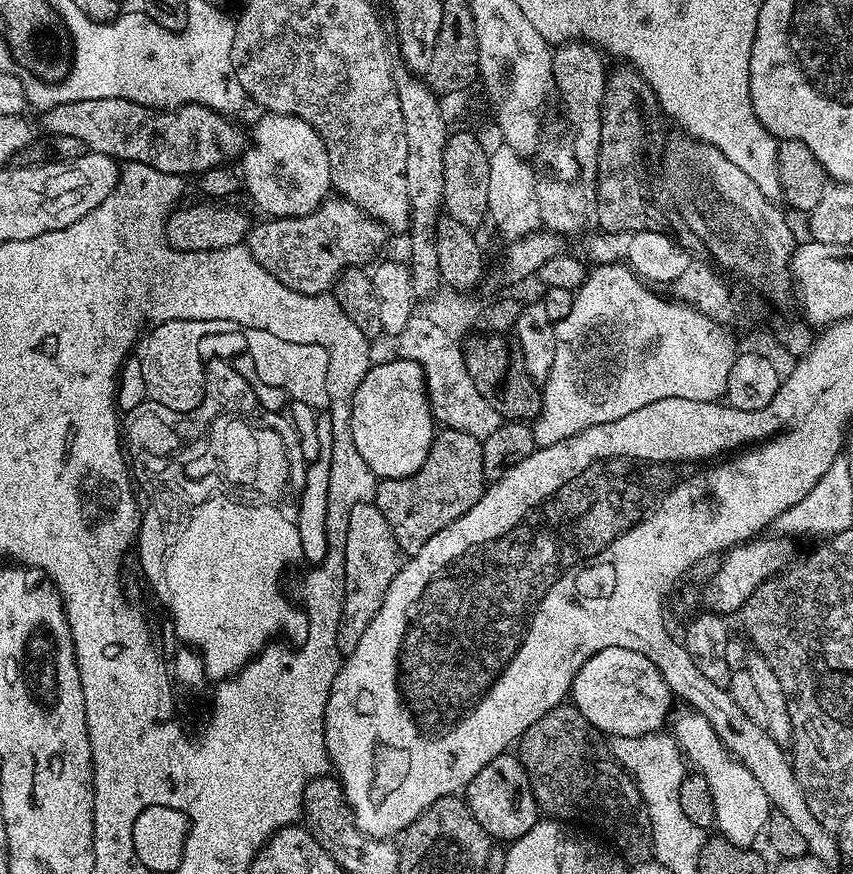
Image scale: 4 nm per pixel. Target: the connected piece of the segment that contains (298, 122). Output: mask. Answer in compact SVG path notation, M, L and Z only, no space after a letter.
M269 112L261 115L261 120L253 126L252 132L250 128L250 143L245 147L242 163L244 163L244 172L242 168L242 188L248 196L264 211L263 215L268 218L279 218L282 216L305 216L310 214L315 208L321 204L323 200L328 199L330 189L332 188L332 179L330 178L330 158L326 154L326 146L322 142L322 138L314 130L314 126L310 126L302 118L291 116L290 114L278 114L277 112Z

